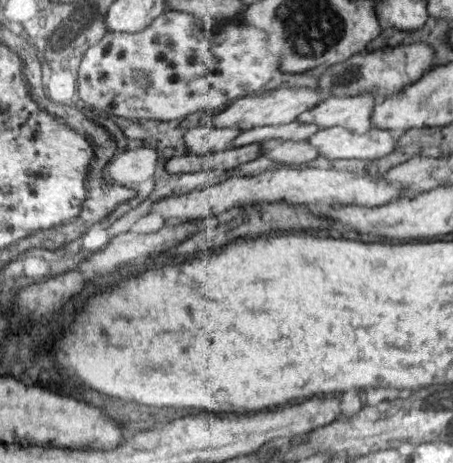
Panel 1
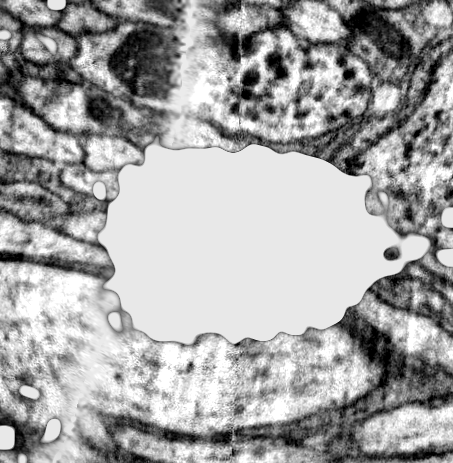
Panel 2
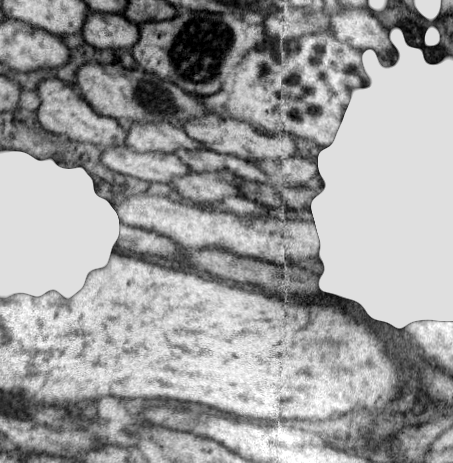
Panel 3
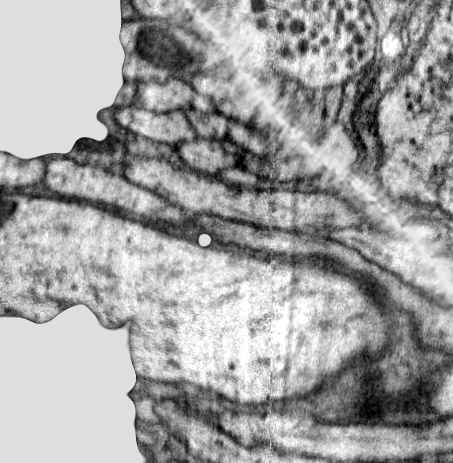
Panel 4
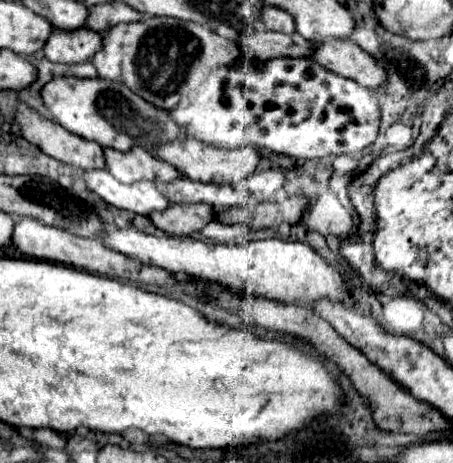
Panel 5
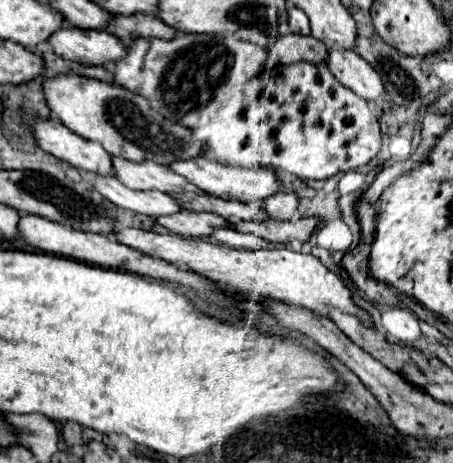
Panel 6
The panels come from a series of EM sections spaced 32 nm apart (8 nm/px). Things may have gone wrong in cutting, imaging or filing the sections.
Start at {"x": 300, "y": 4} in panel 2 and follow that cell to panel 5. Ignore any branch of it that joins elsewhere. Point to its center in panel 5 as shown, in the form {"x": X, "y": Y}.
{"x": 344, "y": 58}

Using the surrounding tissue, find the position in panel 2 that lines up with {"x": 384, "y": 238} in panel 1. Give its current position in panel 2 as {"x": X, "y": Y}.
{"x": 44, "y": 260}

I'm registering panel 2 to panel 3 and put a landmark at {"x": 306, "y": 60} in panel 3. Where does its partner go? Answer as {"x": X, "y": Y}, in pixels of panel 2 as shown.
{"x": 265, "y": 58}

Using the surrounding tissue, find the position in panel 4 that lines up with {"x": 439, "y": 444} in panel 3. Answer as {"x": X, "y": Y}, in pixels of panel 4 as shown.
{"x": 444, "y": 393}

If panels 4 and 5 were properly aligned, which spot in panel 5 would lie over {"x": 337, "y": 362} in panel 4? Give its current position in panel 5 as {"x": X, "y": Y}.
{"x": 301, "y": 424}

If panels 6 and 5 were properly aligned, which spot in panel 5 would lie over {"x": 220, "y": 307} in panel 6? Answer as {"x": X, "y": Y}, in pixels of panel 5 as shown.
{"x": 219, "y": 316}

